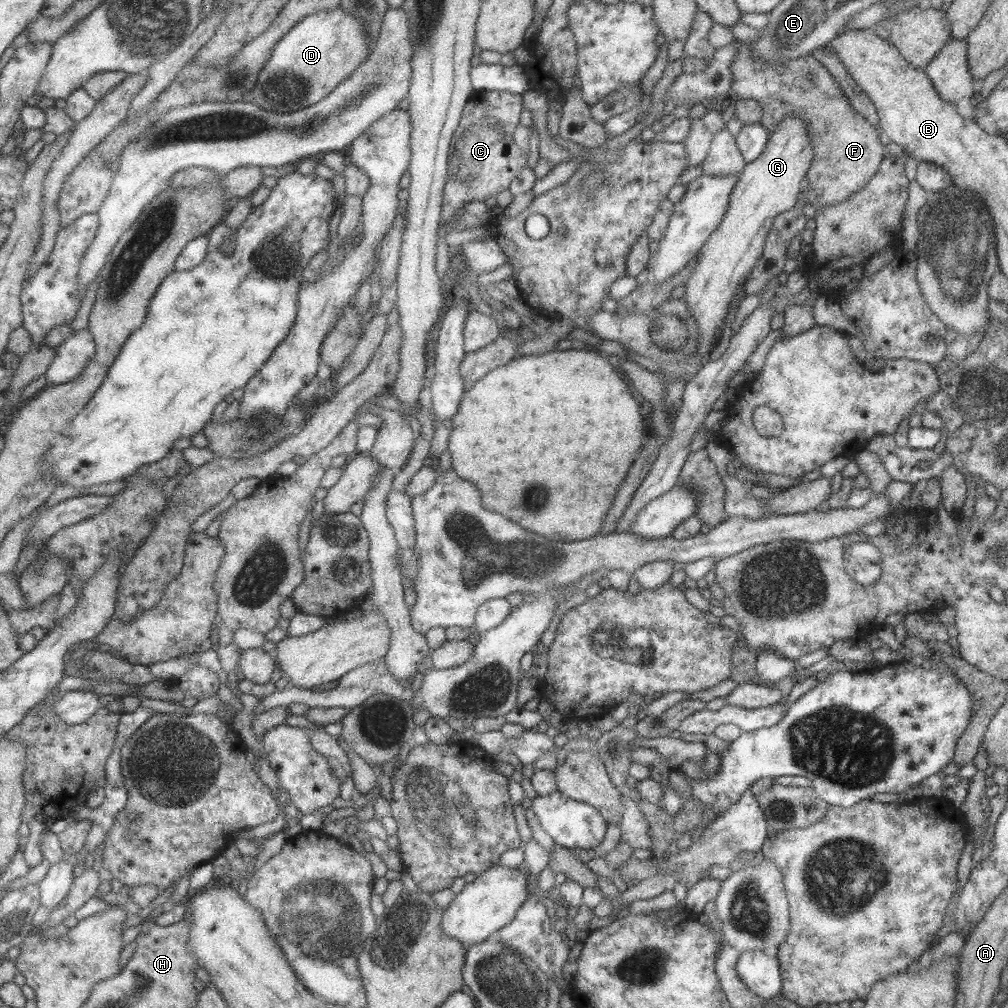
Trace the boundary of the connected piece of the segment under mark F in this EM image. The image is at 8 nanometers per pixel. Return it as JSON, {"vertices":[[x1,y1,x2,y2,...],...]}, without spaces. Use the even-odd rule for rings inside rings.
{"vertices":[[737,42,737,56,731,60,730,73,732,78,729,94,734,98,753,99,762,108,761,123,768,134,776,127,776,124,789,115,797,115,805,124,814,155,807,169,801,194,804,203,810,203,813,208,826,207,849,198,851,194,859,191,879,168,881,159,886,155,878,130,864,119,851,105,844,93,839,88,829,71,810,55,799,57,791,62,779,62,779,64,765,64,751,58,749,46]]}

